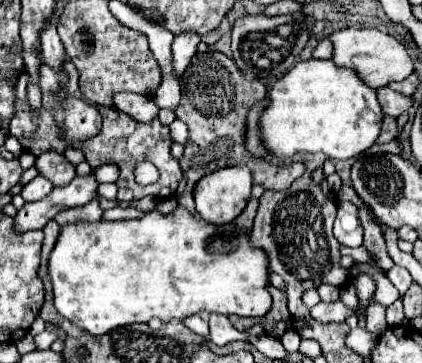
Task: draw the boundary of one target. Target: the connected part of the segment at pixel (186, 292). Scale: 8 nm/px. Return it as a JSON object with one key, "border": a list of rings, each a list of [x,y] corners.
{"border":[[[178,205],[168,215],[164,215],[160,211],[152,211],[152,213],[146,213],[146,215],[138,217],[138,219],[98,221],[98,223],[70,223],[70,225],[62,227],[62,231],[60,231],[56,247],[50,255],[48,271],[50,271],[52,285],[54,285],[54,305],[56,305],[58,313],[64,315],[66,319],[70,319],[72,323],[76,323],[78,327],[84,327],[94,337],[106,335],[116,327],[124,327],[124,325],[132,325],[132,323],[148,323],[152,317],[158,317],[162,321],[172,321],[172,319],[184,319],[184,317],[190,317],[190,315],[196,315],[196,313],[202,313],[202,311],[222,313],[222,315],[240,315],[240,317],[264,317],[270,311],[270,305],[272,305],[272,297],[266,289],[270,285],[270,263],[268,263],[266,251],[252,245],[246,229],[240,229],[234,223],[228,223],[228,225],[206,223],[204,219],[196,219],[196,215],[190,213],[182,205]]]}

